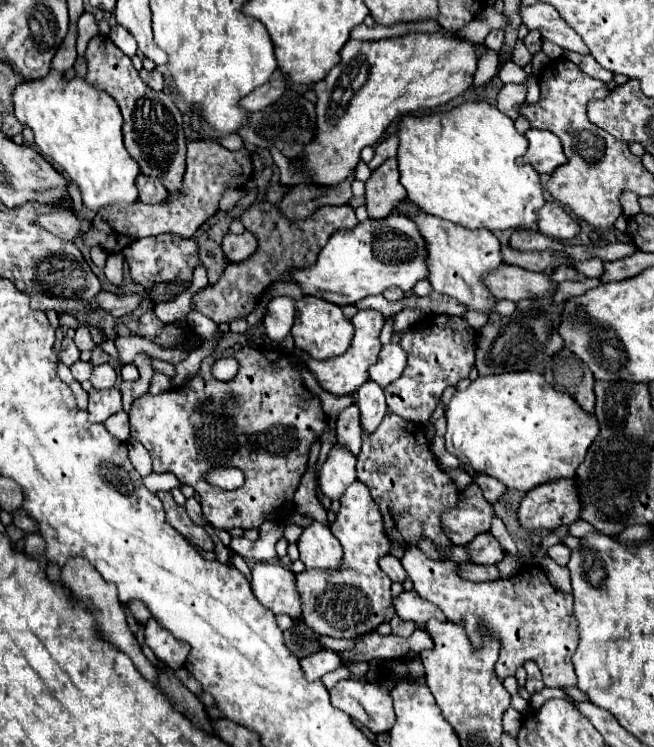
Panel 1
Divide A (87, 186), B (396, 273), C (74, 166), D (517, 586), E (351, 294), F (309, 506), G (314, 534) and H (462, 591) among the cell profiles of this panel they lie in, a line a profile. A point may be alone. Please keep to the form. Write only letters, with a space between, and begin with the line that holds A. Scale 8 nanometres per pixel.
A C
B E
D H
F
G

